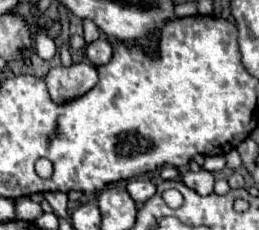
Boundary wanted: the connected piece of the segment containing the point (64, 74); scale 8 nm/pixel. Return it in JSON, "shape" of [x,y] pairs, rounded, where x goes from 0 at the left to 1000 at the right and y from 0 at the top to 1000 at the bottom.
{"shape":[[[297,274],[274,291],[212,291],[174,335],[174,361],[197,430],[220,457],[243,457],[328,413],[344,387],[367,378],[375,300],[336,274]]]}

